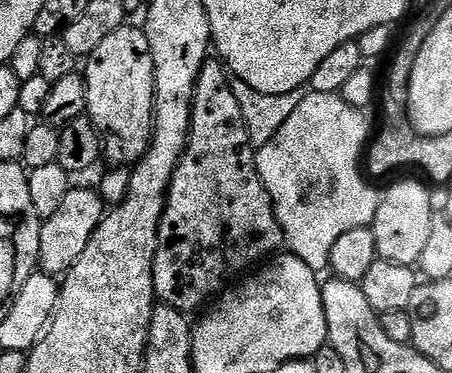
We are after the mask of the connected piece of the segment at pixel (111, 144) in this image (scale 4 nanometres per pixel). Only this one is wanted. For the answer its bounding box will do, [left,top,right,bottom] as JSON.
[85,23,155,167]

